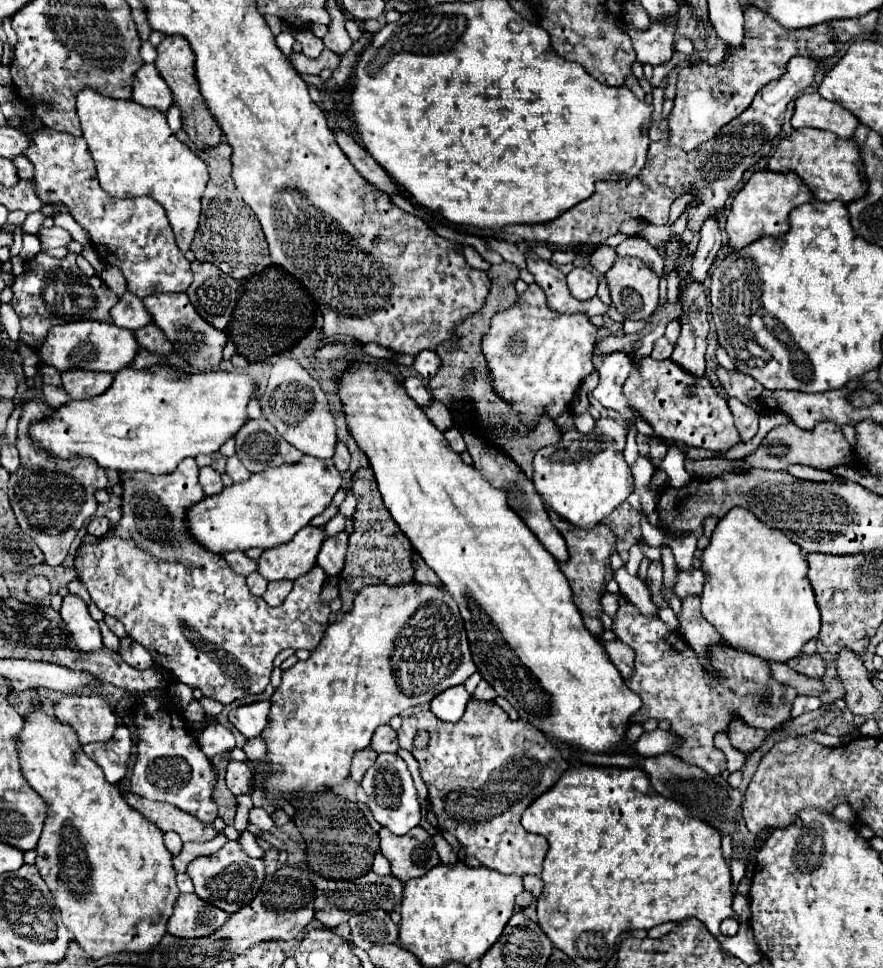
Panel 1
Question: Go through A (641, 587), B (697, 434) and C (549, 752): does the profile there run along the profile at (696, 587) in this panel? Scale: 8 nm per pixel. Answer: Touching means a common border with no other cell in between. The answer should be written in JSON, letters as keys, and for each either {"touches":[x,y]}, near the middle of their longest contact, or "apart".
{"A":"apart","B":"apart","C":"apart"}

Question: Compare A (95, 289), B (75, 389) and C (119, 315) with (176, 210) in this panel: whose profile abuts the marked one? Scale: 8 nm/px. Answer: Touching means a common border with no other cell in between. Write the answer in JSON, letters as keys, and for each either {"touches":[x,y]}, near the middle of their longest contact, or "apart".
{"A":"apart","B":"apart","C":"apart"}

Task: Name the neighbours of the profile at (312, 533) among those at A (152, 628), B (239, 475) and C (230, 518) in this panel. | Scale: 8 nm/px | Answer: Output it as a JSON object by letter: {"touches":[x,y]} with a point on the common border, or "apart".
{"A":{"touches":[306,573]},"B":"apart","C":{"touches":[288,541]}}

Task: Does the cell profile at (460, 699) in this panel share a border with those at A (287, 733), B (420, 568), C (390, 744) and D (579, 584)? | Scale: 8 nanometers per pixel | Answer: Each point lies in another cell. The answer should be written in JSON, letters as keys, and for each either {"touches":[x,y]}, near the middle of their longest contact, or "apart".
{"A":{"touches":[444,690]},"B":"apart","C":"apart","D":"apart"}

